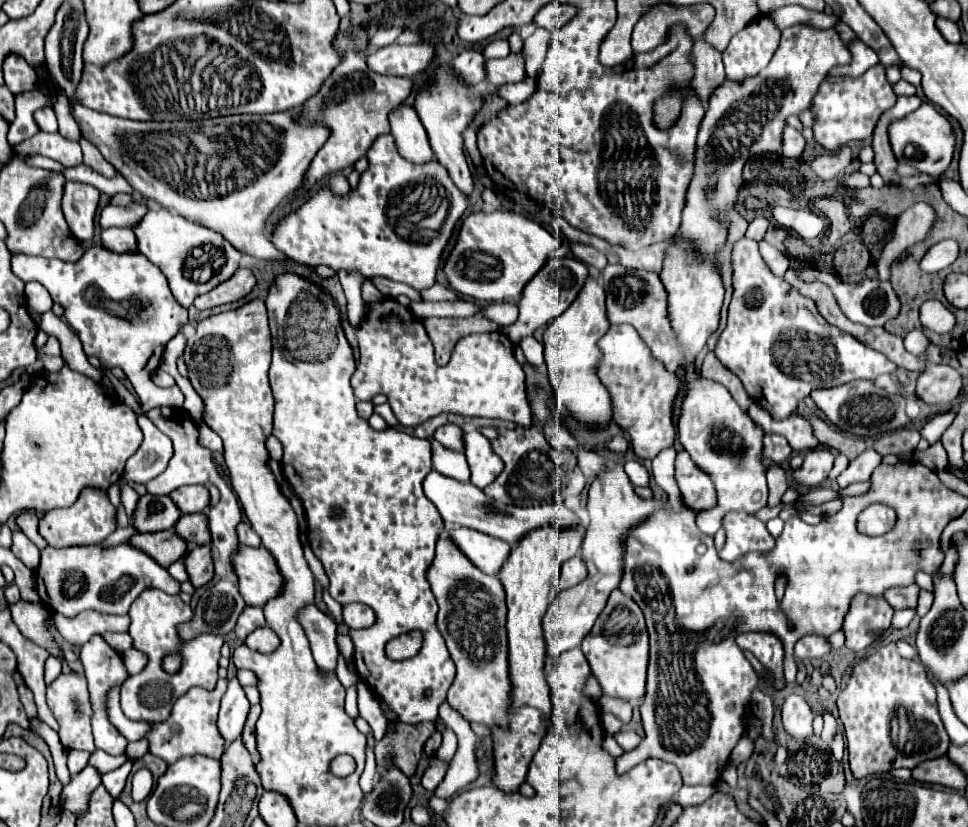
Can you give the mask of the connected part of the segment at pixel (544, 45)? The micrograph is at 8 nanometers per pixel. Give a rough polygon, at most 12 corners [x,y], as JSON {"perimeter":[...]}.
{"perimeter":[[538,27],[524,39],[526,73],[536,77],[542,67],[552,37]]}

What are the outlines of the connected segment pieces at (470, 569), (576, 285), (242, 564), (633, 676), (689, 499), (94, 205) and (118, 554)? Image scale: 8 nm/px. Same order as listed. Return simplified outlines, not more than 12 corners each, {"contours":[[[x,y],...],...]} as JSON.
{"contours":[[[440,535],[428,569],[456,665],[448,703],[506,725],[506,601]],[[550,257],[526,285],[520,317],[502,331],[518,345],[578,297],[588,267]],[[240,545],[234,569],[246,605],[264,607],[284,577],[264,547]],[[620,589],[582,643],[606,695],[642,703],[648,631]],[[686,451],[676,457],[684,503],[704,511],[716,505],[716,489]],[[68,181],[62,211],[80,241],[94,237],[100,191]],[[130,543],[44,547],[42,601],[126,615],[180,583]]]}

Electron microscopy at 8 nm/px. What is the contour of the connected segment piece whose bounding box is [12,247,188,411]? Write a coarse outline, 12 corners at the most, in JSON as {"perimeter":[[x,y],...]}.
{"perimeter":[[142,253],[74,261],[12,255],[64,307],[86,355],[122,367],[144,411],[182,409],[158,387],[188,323]]}

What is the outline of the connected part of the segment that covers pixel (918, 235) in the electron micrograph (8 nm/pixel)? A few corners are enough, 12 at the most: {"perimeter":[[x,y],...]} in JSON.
{"perimeter":[[928,203],[908,207],[896,221],[892,241],[878,261],[882,281],[892,263],[924,241],[936,223]]}

